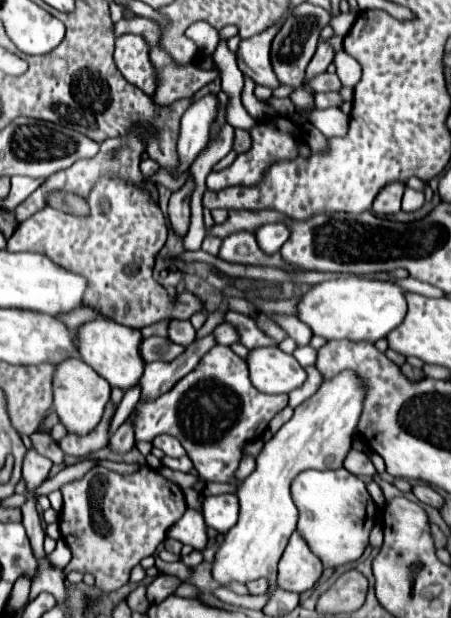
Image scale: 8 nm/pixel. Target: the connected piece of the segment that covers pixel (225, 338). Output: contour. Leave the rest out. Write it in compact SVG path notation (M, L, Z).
M223 322L221 326L217 326L213 334L215 334L217 342L219 342L219 344L225 344L225 346L231 346L231 344L239 342L239 332L237 332L237 328L235 328L233 324L229 324L229 322Z

